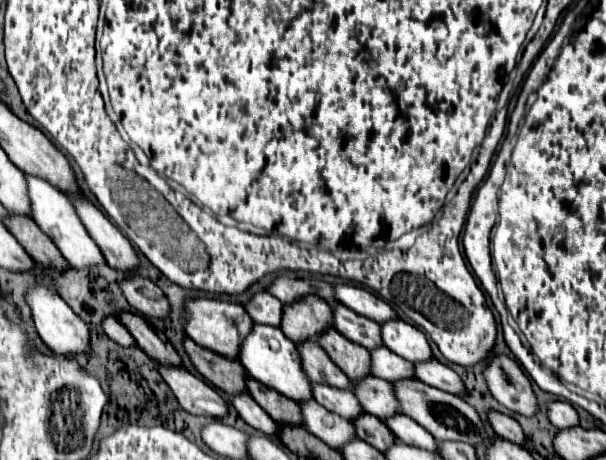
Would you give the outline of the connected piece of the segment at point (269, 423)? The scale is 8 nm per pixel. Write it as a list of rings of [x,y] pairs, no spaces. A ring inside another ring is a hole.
[[[239,394],[239,396],[233,396],[231,398],[233,406],[237,408],[239,416],[255,430],[271,436],[271,438],[277,438],[277,422],[249,396],[249,394]]]

